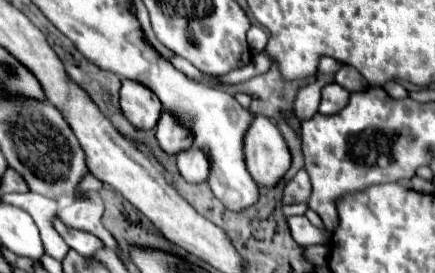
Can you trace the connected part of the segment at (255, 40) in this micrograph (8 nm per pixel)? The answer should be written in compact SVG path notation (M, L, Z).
M252 26L252 28L248 30L248 46L250 46L250 50L254 50L254 52L264 50L264 42L266 42L266 40L268 40L268 36L266 36L266 32L264 32L262 28Z

